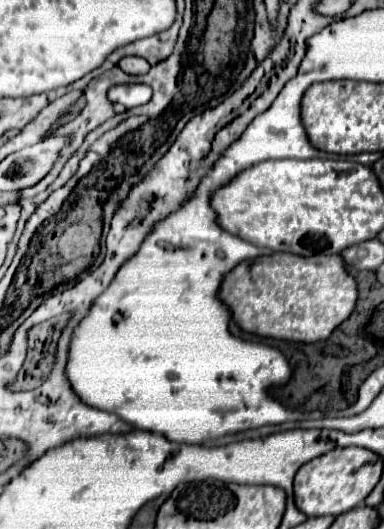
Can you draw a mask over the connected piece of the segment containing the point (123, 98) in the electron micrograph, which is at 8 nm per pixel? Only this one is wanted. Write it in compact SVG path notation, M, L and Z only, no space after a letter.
M118 85L108 93L110 101L124 105L126 109L140 107L152 99L152 89L148 85Z

